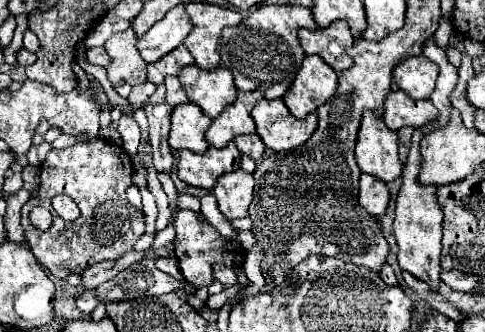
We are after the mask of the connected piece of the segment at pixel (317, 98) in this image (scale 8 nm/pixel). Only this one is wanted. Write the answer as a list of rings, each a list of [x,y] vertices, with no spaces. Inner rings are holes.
[[[306,56],[292,86],[284,94],[284,102],[292,116],[304,118],[338,90],[338,74],[320,58]]]

